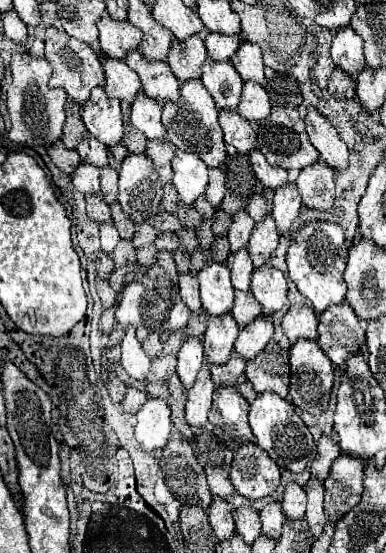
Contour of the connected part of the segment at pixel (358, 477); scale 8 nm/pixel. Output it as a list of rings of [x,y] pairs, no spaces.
[[[341,453],[331,465],[331,473],[325,479],[325,511],[329,519],[339,521],[351,507],[355,507],[363,493],[363,461],[355,461],[355,457],[347,457]]]

